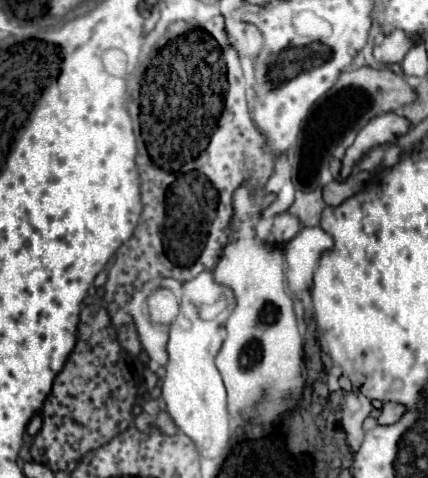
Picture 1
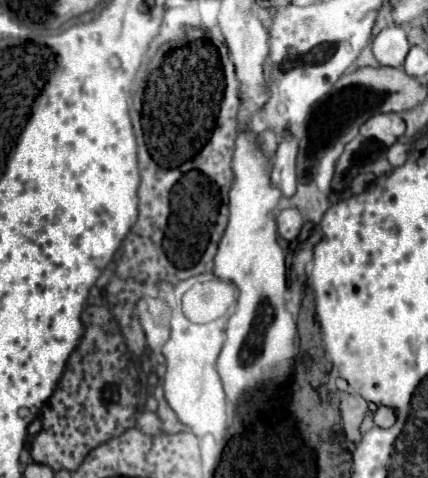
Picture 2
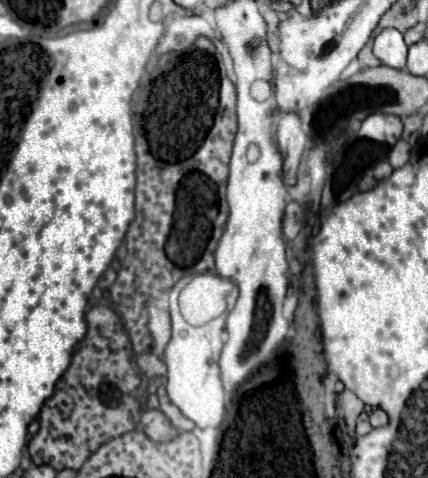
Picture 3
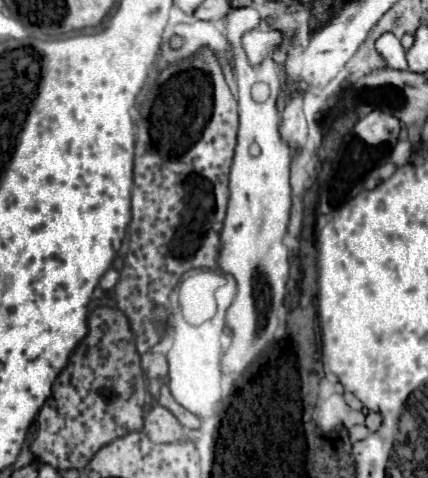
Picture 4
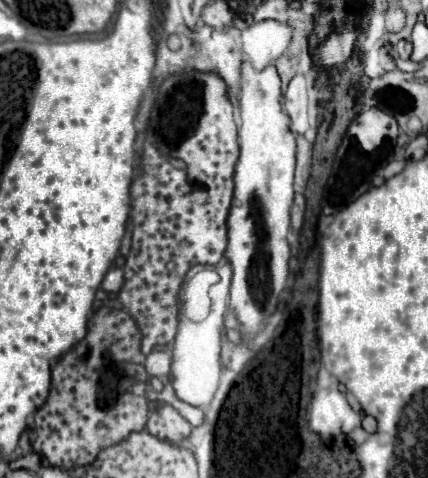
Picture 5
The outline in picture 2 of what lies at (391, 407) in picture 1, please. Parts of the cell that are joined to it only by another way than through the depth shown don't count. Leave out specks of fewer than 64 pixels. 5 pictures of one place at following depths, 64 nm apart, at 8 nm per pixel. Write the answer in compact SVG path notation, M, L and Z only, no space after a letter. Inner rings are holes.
M380 406L374 414L374 424L382 426L382 428L390 428L396 422L396 410L388 408L388 406Z

